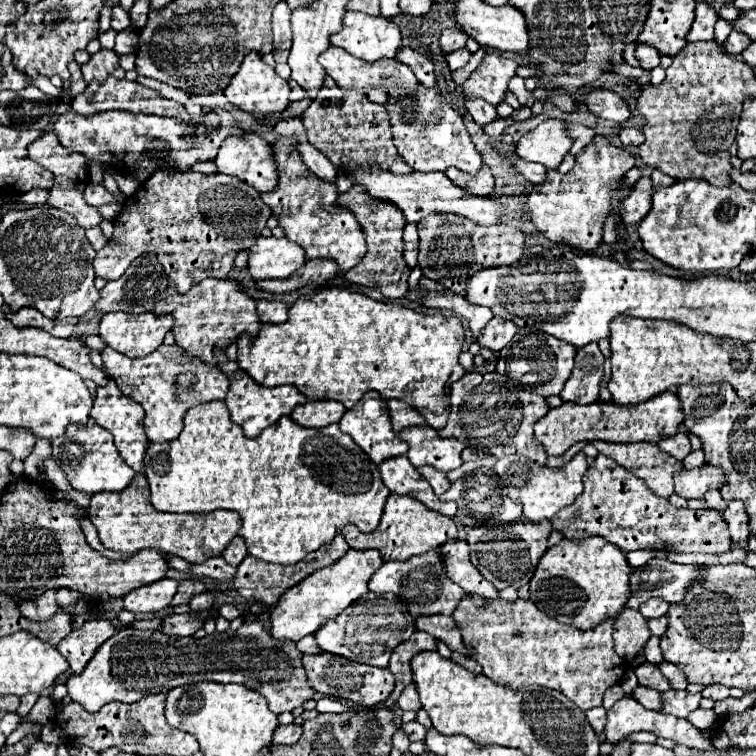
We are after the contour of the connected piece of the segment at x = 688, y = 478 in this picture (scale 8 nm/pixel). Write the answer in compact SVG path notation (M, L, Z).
M700 466L694 470L682 470L674 478L674 492L686 500L702 500L710 488L720 490L726 484L724 472L716 466Z

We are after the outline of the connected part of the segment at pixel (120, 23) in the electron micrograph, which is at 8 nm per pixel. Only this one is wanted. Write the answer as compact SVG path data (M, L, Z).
M114 6L112 12L114 12L114 14L112 14L112 28L114 28L116 32L122 32L122 30L126 30L126 28L132 26L130 16L128 16L126 10L122 10L122 6Z

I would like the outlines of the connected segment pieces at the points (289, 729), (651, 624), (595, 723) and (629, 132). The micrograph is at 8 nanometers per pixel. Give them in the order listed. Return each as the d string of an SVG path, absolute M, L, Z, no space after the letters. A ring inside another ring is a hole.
M288 724L288 726L278 726L272 744L294 744L302 736L302 726Z
M668 616L648 620L648 628L652 630L652 636L658 636L658 638L660 638L660 636L666 632L666 628L668 628Z
M604 706L588 710L588 712L586 712L586 718L588 718L588 722L592 724L592 728L596 730L596 734L602 736L602 734L604 734L604 724L606 724L606 710L604 710Z
M622 128L620 140L622 140L624 146L640 146L644 142L644 134L636 128Z

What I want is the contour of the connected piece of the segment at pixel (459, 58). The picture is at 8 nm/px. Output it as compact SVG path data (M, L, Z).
M462 48L462 50L458 50L458 52L446 54L444 58L446 58L446 62L448 62L448 68L450 68L450 72L454 72L454 70L458 70L458 68L464 68L464 66L468 64L468 60L470 60L470 52L468 52L466 48Z

